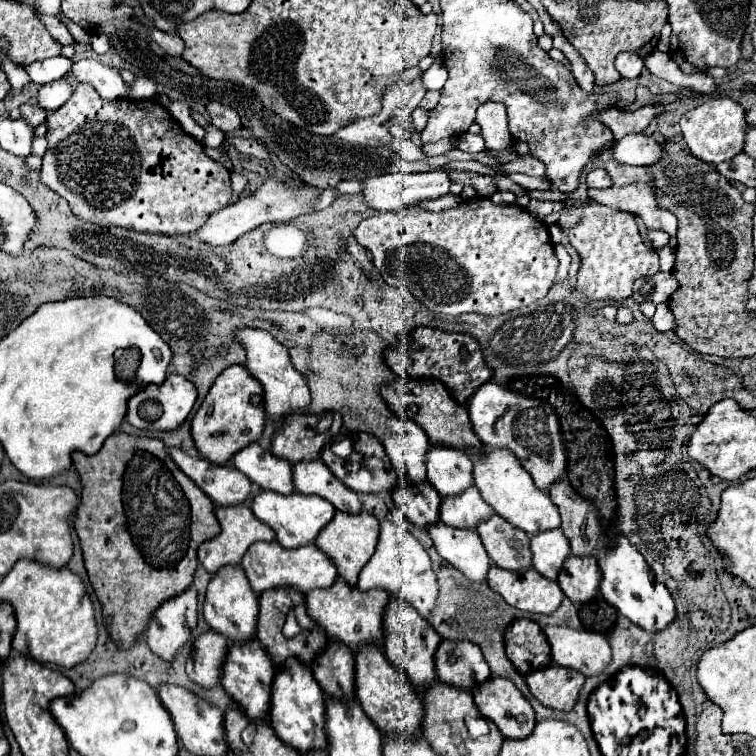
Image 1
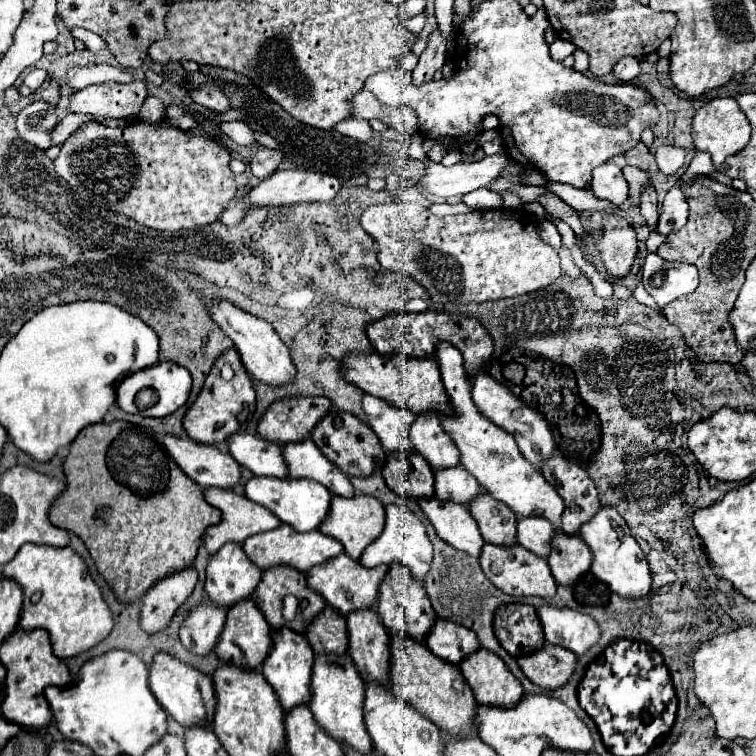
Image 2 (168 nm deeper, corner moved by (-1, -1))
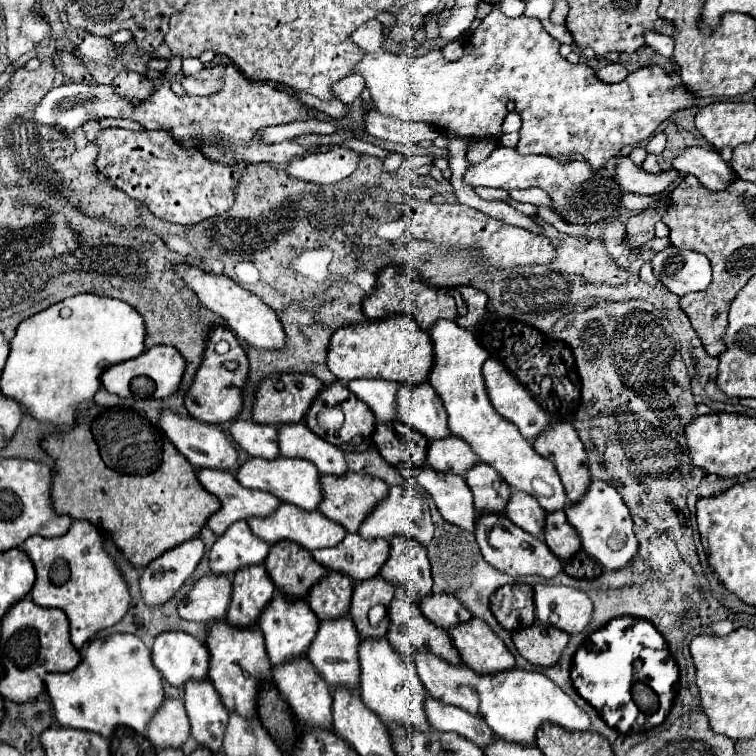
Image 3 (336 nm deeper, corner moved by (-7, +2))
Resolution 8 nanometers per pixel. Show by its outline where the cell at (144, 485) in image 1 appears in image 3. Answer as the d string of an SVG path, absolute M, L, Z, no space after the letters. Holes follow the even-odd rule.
M96 399L78 415L76 427L62 435L50 435L42 441L46 453L56 459L56 473L52 485L52 503L58 515L68 515L78 521L88 521L100 531L108 533L122 555L136 567L146 567L166 551L178 547L200 535L212 513L220 509L220 501L204 491L194 467L176 451L164 431L156 431L142 413L128 407L100 407ZM158 433L158 435L156 435ZM60 447L68 453L60 453ZM158 505L158 511L152 509Z

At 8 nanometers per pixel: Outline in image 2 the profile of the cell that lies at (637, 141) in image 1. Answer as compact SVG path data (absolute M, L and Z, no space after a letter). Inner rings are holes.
M660 146L656 150L654 158L658 162L660 172L670 176L670 174L676 174L682 168L682 164L686 162L686 150L676 148L676 146Z

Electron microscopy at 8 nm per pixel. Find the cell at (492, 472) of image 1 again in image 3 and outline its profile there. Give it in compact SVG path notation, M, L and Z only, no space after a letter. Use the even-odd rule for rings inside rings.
M438 321L430 329L430 339L434 345L434 371L428 383L440 395L444 409L448 413L448 429L452 435L460 437L470 445L470 449L478 455L478 459L492 469L512 487L524 491L538 499L544 511L564 511L568 507L568 497L558 477L558 471L552 463L548 463L542 455L534 451L534 447L520 435L518 427L498 415L486 395L484 379L482 379L482 363L488 359L488 351L476 341L472 331L458 327L452 321ZM544 481L552 487L550 497L540 497L534 493L534 485Z

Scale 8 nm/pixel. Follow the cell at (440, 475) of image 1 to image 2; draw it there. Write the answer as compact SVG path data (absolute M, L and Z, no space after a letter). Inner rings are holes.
M422 412L410 426L410 440L418 454L422 454L434 470L460 464L460 452L452 438L442 430L436 412Z

